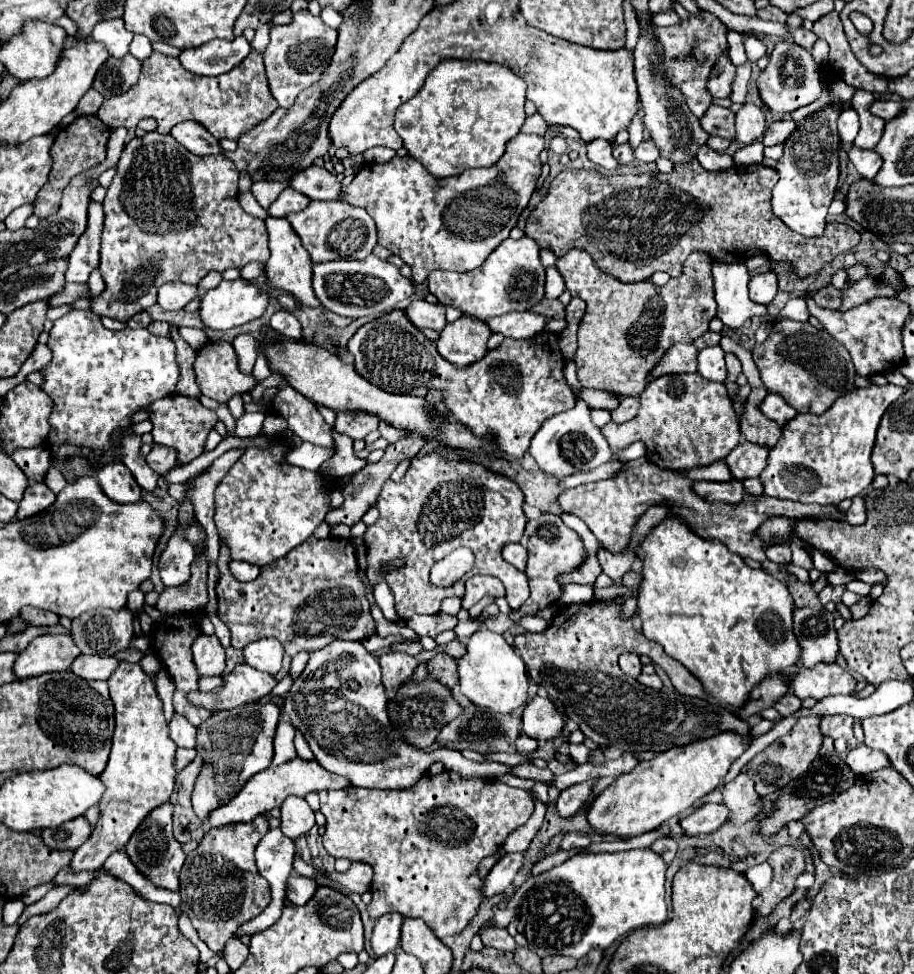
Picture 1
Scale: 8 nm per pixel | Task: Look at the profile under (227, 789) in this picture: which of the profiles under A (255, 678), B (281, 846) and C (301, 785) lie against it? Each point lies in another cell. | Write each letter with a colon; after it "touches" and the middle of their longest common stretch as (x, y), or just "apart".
A: touches (236, 706)
B: apart
C: touches (238, 792)

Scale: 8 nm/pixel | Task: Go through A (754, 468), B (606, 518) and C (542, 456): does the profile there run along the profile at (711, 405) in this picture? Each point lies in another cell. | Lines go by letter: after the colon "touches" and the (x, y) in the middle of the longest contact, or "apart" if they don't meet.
A: touches (732, 449)
B: touches (661, 467)
C: touches (622, 447)

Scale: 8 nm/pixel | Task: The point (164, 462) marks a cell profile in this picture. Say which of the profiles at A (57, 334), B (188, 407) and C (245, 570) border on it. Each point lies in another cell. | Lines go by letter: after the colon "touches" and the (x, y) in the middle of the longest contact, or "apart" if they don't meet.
A: touches (150, 467)
B: touches (171, 447)
C: apart

